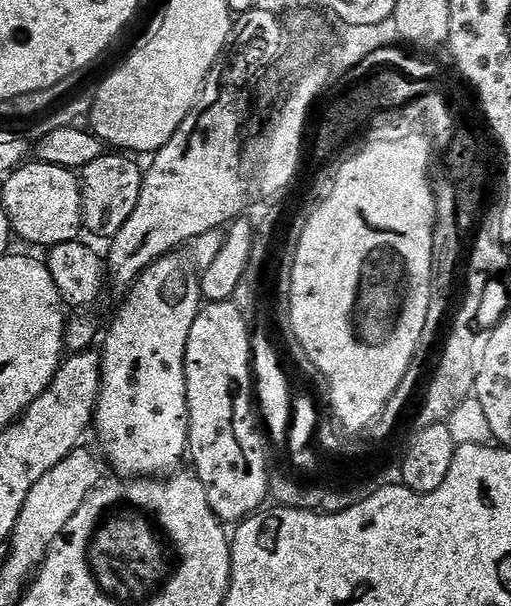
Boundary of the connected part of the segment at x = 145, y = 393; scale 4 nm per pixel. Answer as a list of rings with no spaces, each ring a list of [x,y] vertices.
[[[174,251],[167,257],[161,257],[151,267],[137,278],[135,284],[128,290],[129,298],[125,306],[117,313],[117,318],[109,325],[109,334],[105,337],[105,346],[99,349],[101,354],[101,394],[97,400],[97,412],[95,414],[95,433],[101,440],[99,446],[108,468],[113,469],[121,479],[161,479],[172,474],[178,468],[177,465],[187,457],[189,447],[189,404],[187,403],[187,379],[185,378],[185,352],[187,351],[187,335],[191,335],[191,323],[199,315],[203,298],[201,295],[201,279],[198,270],[188,256],[180,257],[180,252]]]

